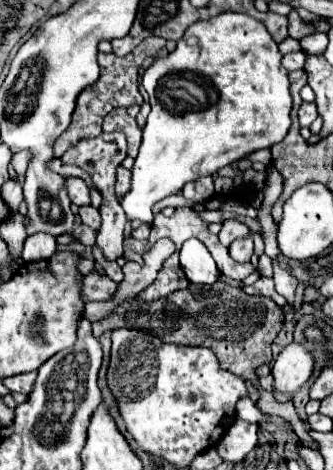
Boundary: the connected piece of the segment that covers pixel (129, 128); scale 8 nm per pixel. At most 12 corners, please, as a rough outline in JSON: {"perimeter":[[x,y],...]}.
{"perimeter":[[123,107],[111,111],[103,131],[121,131],[135,157],[141,145],[141,131]]}

